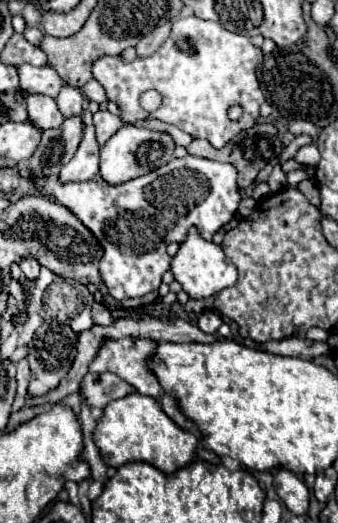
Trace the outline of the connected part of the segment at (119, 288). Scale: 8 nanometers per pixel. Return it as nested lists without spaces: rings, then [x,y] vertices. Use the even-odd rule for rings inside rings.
[[[196,156],[174,158],[152,172],[118,186],[108,184],[100,176],[66,184],[48,176],[28,176],[28,180],[40,196],[54,198],[94,232],[104,250],[98,266],[100,278],[106,284],[108,294],[116,300],[140,298],[158,290],[164,272],[170,270],[172,258],[166,254],[168,244],[186,240],[192,226],[196,226],[200,236],[210,242],[212,236],[232,220],[242,200],[236,186],[236,168],[232,164]]]

